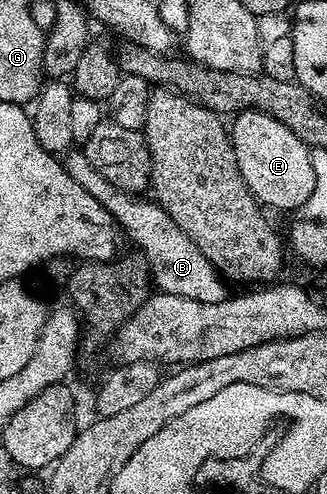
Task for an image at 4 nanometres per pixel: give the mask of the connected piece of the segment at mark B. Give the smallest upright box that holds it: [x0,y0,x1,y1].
[62,150,228,304]

